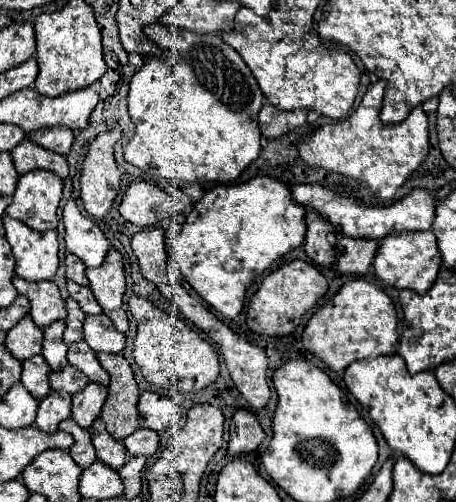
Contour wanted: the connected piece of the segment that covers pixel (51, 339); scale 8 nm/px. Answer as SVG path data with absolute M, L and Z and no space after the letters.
M56 321L56 323L52 323L44 329L42 355L44 355L44 359L46 359L46 363L50 365L52 371L60 371L62 367L68 365L68 359L66 359L68 347L62 341L64 329L66 329L66 321Z

